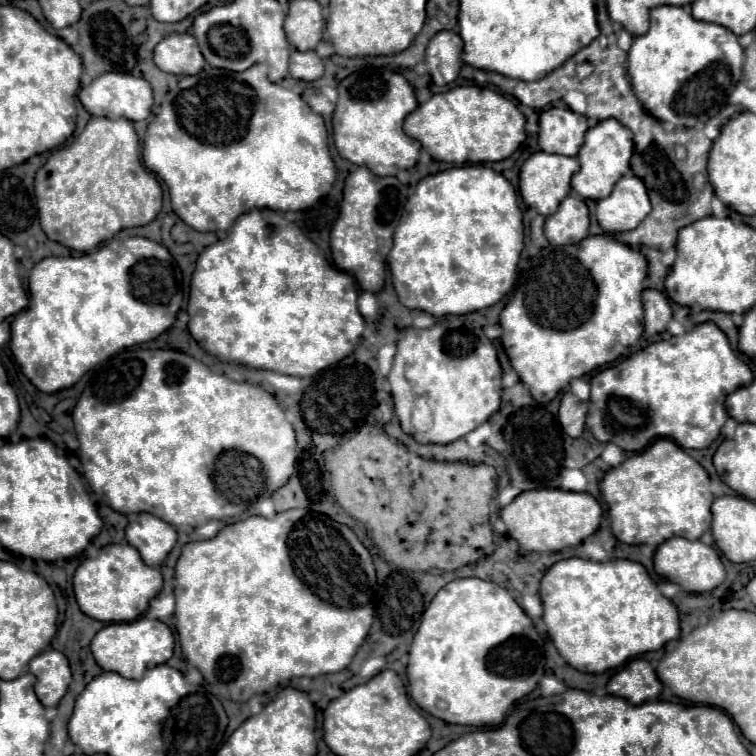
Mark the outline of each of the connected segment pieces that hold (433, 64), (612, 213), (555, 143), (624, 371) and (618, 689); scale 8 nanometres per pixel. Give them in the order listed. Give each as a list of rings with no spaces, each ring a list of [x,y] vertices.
[[[442,30],[430,40],[426,48],[426,62],[438,86],[444,86],[458,76],[462,66],[460,54],[462,38],[452,30]]]
[[[624,176],[616,182],[612,194],[598,200],[596,218],[604,232],[634,230],[650,212],[650,200],[644,182],[636,176]]]
[[[550,108],[540,114],[538,146],[548,154],[576,156],[584,132],[588,130],[588,118],[568,108]]]
[[[704,322],[682,336],[654,342],[620,364],[598,372],[590,380],[592,396],[586,426],[590,426],[590,432],[598,442],[612,442],[626,452],[642,452],[658,438],[668,438],[682,448],[708,448],[720,436],[720,430],[728,420],[724,408],[726,396],[752,380],[754,374],[750,366],[734,354],[726,334],[714,322]]]
[[[634,658],[610,678],[606,688],[608,694],[616,694],[632,704],[640,704],[658,698],[662,692],[662,682],[658,680],[650,662]]]

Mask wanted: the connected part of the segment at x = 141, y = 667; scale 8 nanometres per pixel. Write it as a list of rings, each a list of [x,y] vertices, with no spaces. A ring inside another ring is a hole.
[[[138,618],[134,622],[120,622],[120,624],[108,624],[106,628],[102,628],[92,644],[90,650],[98,662],[98,666],[102,670],[110,670],[116,672],[124,678],[132,678],[138,680],[142,678],[146,668],[164,664],[172,658],[172,650],[174,650],[174,634],[172,630],[160,622],[160,620],[150,620],[150,618]]]

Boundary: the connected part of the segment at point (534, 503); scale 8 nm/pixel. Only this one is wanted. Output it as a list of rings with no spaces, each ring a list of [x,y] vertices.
[[[560,488],[528,490],[514,498],[500,512],[508,534],[524,548],[534,552],[558,552],[568,546],[578,546],[600,526],[602,508],[598,500],[586,492],[568,492]]]

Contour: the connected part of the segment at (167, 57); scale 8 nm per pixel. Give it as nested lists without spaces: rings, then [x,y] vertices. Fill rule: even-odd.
[[[170,34],[154,48],[154,64],[170,74],[198,74],[204,68],[204,56],[192,34]]]

